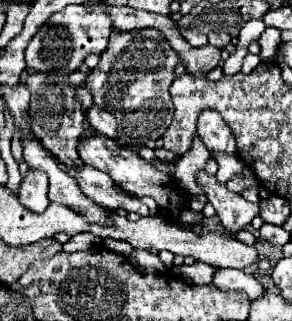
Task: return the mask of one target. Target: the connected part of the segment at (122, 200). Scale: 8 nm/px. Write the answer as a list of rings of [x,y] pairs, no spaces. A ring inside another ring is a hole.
[[[60,162],[60,168],[64,168],[64,172],[68,172],[70,176],[76,178],[80,190],[92,202],[106,206],[110,210],[124,208],[128,212],[136,212],[138,216],[150,216],[150,208],[144,206],[136,196],[124,194],[124,190],[120,190],[108,174],[104,174],[92,166],[82,166],[80,170],[68,170],[62,162]]]

